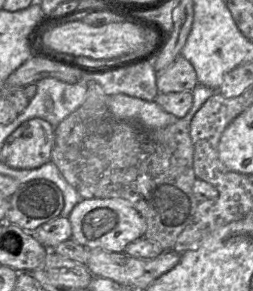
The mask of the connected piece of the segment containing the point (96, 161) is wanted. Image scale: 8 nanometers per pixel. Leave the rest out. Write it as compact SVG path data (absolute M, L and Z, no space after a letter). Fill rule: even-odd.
M94 81L87 83L88 90L83 104L54 129L51 161L82 198L122 198L129 201L146 222L144 237L156 242L165 251L173 249L180 233L192 221L199 203L192 191L196 176L193 170L194 147L190 126L182 118L162 128L142 128L134 122L118 120L109 110L110 95Z

